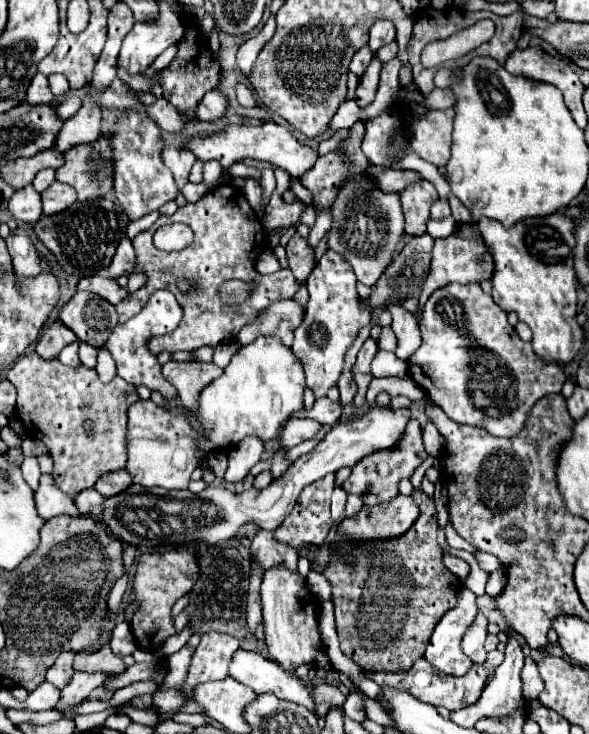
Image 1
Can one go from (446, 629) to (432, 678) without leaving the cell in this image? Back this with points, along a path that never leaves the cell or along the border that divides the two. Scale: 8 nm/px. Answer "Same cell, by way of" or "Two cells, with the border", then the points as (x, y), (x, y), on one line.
Two cells, with the border (424, 658), (438, 671), (443, 671), (446, 675), (453, 675), (454, 677), (464, 676), (466, 673), (469, 673), (473, 664)

